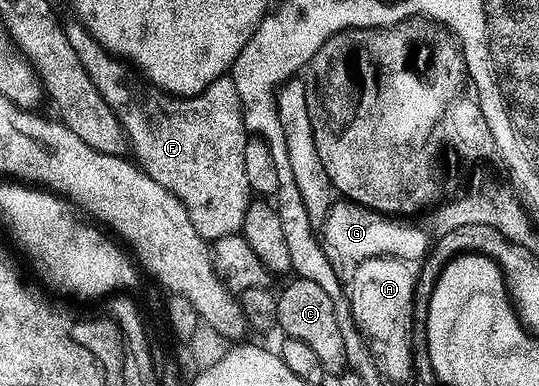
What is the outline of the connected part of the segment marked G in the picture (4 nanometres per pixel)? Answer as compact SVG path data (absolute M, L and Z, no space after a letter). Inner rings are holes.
M336 199L321 229L321 243L325 250L325 258L329 258L329 266L333 266L333 274L337 274L339 280L349 282L357 266L361 266L361 262L369 262L369 258L378 256L422 261L429 251L427 232L415 224L407 223L411 222L355 204L351 200Z

